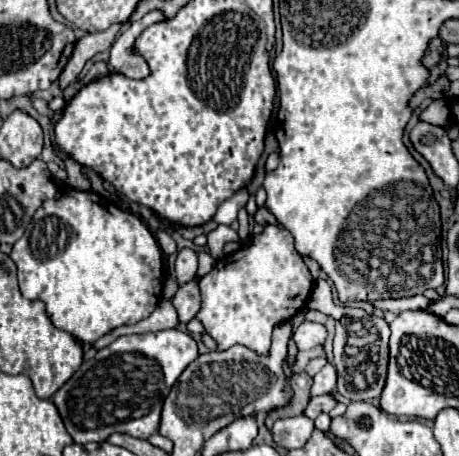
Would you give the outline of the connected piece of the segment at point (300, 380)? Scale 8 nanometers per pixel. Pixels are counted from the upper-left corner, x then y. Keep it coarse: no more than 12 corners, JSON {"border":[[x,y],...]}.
{"border":[[304,371],[290,377],[292,401],[288,407],[270,411],[266,427],[276,419],[302,415],[310,401],[312,377]]}

